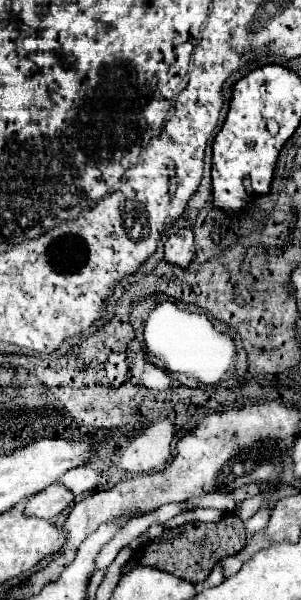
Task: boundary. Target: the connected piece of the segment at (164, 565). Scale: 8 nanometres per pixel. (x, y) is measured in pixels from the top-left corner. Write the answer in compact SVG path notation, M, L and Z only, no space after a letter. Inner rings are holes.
M226 514L222 520L210 522L210 524L206 524L206 522L188 522L180 530L182 532L174 538L164 536L160 540L152 540L148 544L142 544L140 548L136 548L132 560L122 568L122 574L128 574L136 566L150 566L150 568L164 570L168 574L174 574L178 578L184 578L184 580L196 584L196 582L204 582L208 578L208 574L212 572L212 568L222 558L238 554L246 544L244 522L236 514Z

